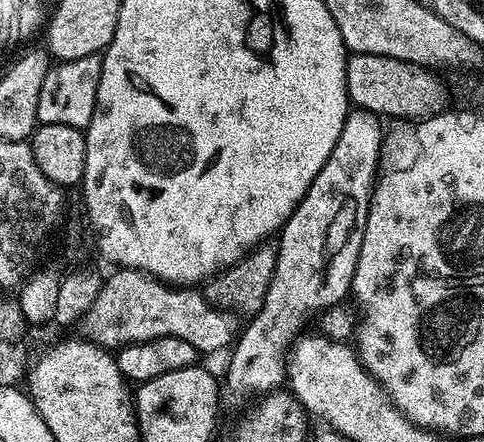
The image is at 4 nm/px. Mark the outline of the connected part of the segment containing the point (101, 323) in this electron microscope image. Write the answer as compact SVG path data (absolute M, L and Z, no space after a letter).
M117 268L114 274L102 281L101 290L95 296L91 308L87 308L84 318L80 319L80 333L88 341L106 348L120 348L129 346L132 342L146 342L163 336L175 336L179 340L187 340L202 355L209 354L212 350L221 350L230 345L239 333L238 319L232 313L218 310L205 299L200 289L187 286L176 287L170 283L162 282L160 278L145 274L141 270Z

